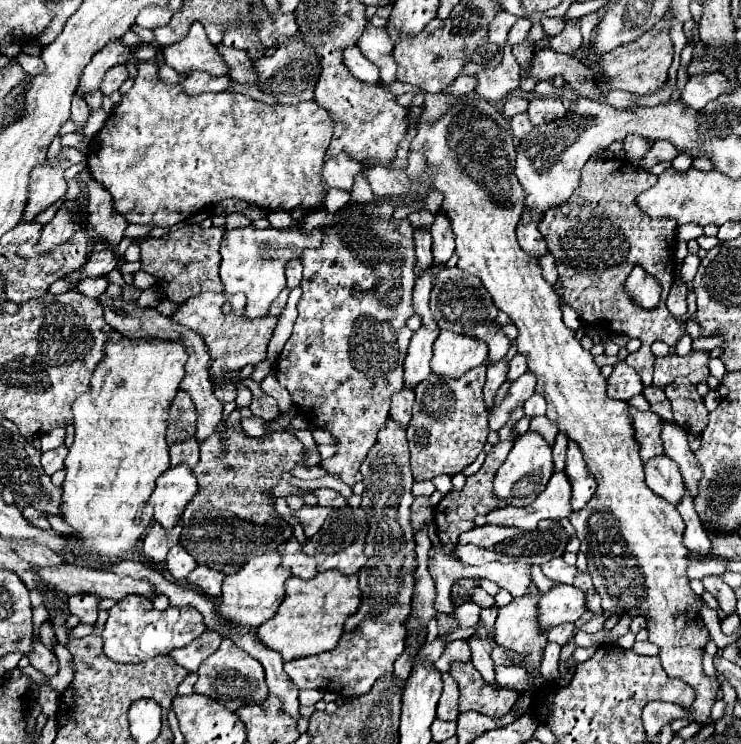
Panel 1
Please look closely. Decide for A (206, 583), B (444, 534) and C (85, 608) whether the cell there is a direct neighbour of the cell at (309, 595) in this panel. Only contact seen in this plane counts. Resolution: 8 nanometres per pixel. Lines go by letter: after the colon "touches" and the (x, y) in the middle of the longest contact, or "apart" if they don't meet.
A: apart
B: apart
C: apart

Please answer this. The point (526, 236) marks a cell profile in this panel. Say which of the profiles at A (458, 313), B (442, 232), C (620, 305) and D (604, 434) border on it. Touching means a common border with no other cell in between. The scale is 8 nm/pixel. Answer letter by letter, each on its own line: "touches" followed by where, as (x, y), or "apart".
A: apart
B: apart
C: touches (542, 237)
D: touches (522, 248)

